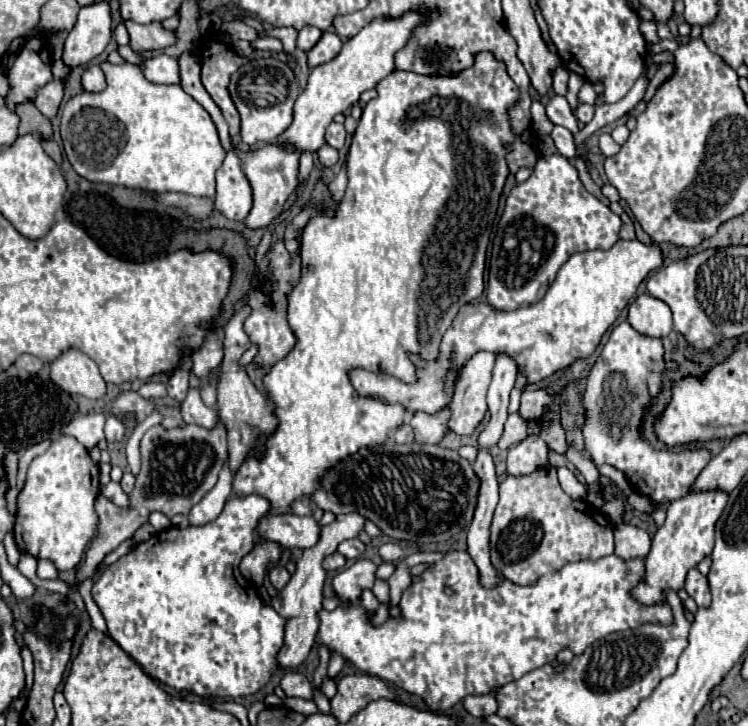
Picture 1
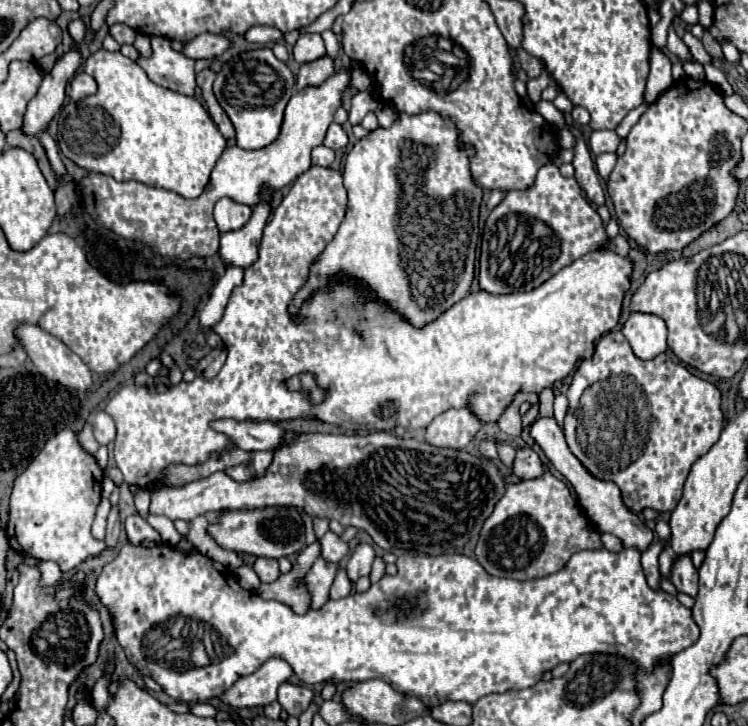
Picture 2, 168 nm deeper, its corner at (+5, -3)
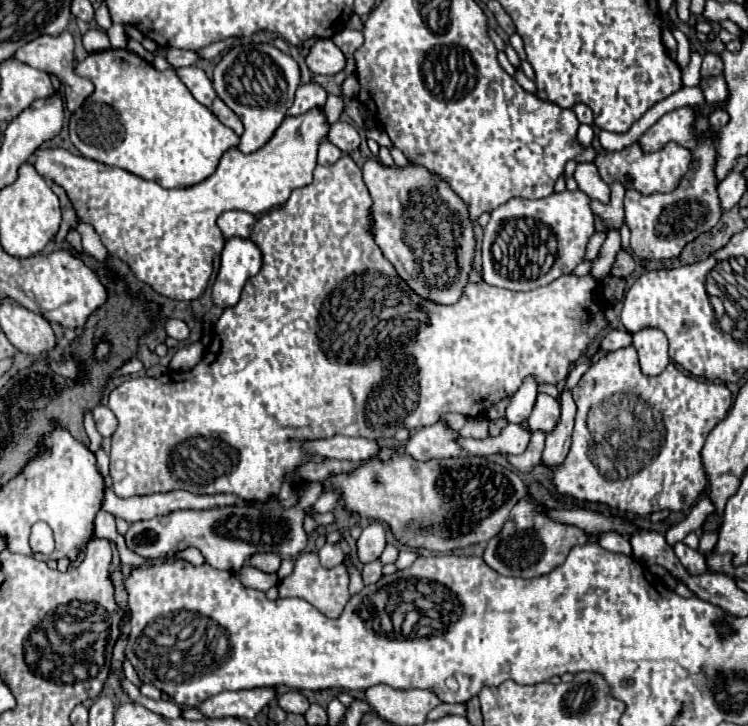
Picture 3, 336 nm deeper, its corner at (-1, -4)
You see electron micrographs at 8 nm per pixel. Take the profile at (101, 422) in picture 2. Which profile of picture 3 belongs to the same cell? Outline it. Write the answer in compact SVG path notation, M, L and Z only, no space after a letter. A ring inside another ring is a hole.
M98 404L92 410L92 418L94 418L96 428L102 434L102 438L110 438L114 434L114 430L118 428L118 420L116 420L114 412L108 406L104 406L104 404Z

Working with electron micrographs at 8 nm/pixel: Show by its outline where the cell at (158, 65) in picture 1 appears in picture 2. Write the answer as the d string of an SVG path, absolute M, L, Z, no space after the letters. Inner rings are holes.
M152 37L152 55L148 59L138 59L146 75L172 91L182 95L194 95L196 91L196 73L194 61L170 47L170 39Z

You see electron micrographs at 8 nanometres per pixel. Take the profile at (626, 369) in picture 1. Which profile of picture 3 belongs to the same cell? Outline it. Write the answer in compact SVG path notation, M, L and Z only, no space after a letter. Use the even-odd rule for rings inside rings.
M634 346L620 348L612 354L606 354L594 362L580 378L576 390L572 392L576 400L576 418L572 446L564 464L556 466L554 482L560 494L574 496L578 500L600 502L622 512L634 512L638 516L648 516L658 510L690 510L694 502L702 496L706 486L700 452L708 434L722 422L732 406L730 390L724 384L706 382L694 376L686 376L674 364L668 364L666 370L658 376L648 376L638 364ZM580 392L586 394L580 394ZM594 396L606 396L604 400L592 400ZM586 402L586 422L580 422L580 406ZM592 410L592 412L590 412Z

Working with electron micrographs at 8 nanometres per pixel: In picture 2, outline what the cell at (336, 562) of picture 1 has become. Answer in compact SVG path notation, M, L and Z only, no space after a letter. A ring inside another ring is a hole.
M318 557L302 577L304 587L312 597L310 609L320 609L330 599L330 585L334 581L336 569L338 569L336 563L326 563L322 557Z

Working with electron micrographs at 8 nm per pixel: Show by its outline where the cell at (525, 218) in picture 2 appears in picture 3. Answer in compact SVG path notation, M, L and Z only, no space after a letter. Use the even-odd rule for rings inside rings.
M564 190L552 192L542 200L526 200L514 198L496 208L490 216L490 222L484 228L482 240L482 270L484 282L490 286L506 288L506 290L534 290L546 286L560 278L562 274L570 274L586 256L586 244L594 234L594 214L590 208L590 198L582 190Z

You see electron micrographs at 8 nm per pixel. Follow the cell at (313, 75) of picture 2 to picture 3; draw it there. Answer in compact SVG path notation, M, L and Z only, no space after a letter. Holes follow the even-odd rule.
M312 80L308 84L300 84L300 88L296 92L296 100L294 100L292 108L288 110L288 114L296 116L314 106L324 106L324 102L326 102L326 90L318 82Z

